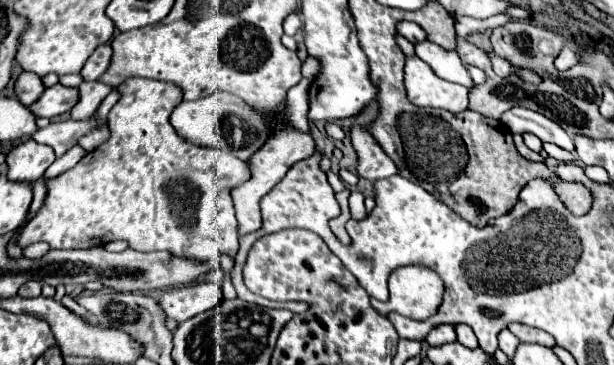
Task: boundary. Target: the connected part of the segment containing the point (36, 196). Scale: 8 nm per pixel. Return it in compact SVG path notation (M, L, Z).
M46 176L40 180L40 182L34 182L33 184L33 201L30 205L30 209L25 217L25 221L30 221L37 214L38 210L44 204L48 188L46 188Z

